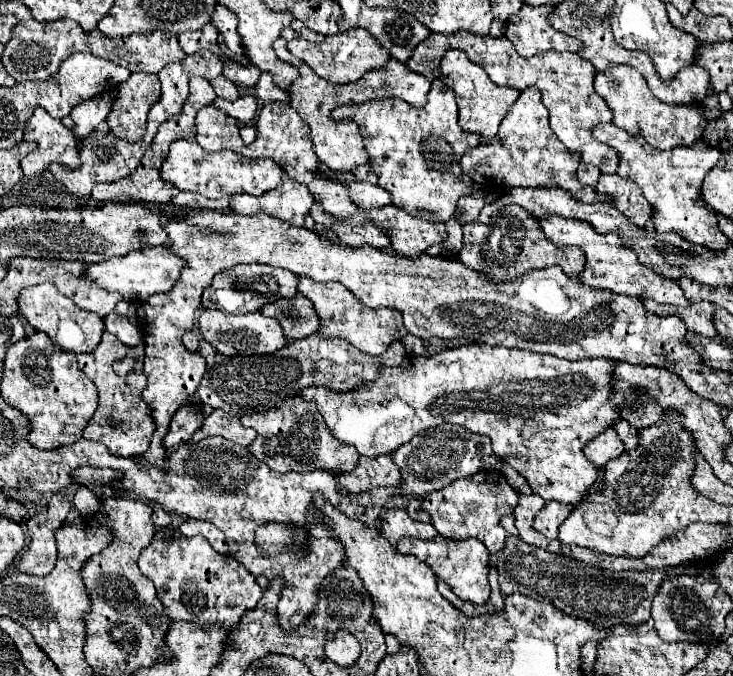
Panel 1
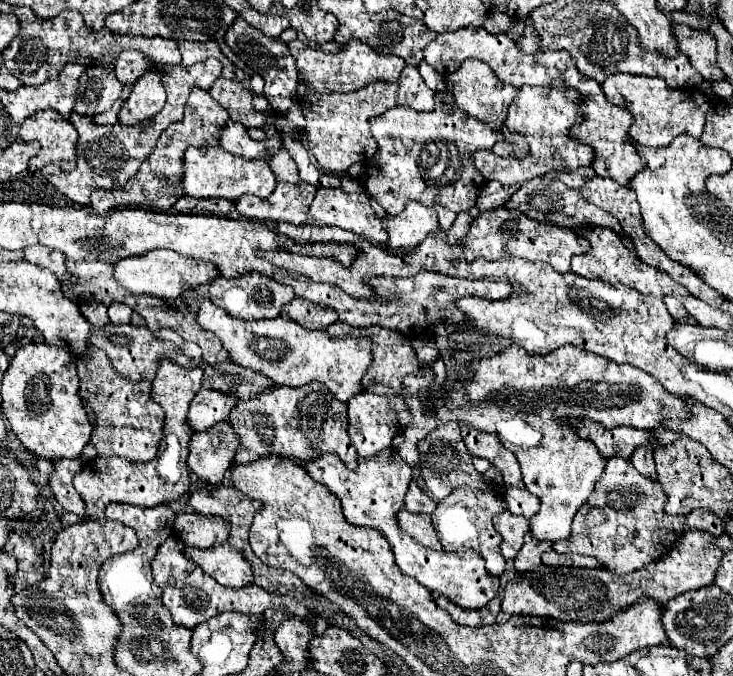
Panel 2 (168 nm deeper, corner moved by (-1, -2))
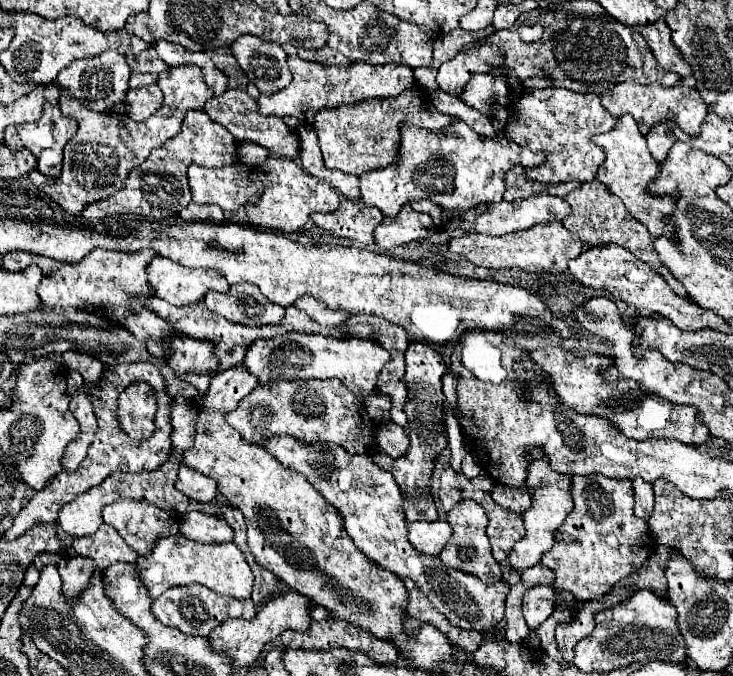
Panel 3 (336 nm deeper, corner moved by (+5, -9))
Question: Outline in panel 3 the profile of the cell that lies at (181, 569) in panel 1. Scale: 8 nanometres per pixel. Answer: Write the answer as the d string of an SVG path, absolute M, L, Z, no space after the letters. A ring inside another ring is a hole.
M194 584L194 586L174 586L166 590L162 596L158 596L152 602L152 612L164 626L178 628L180 632L192 636L208 636L220 622L228 618L252 620L256 616L256 606L252 600L234 600L234 598L218 596L210 588Z

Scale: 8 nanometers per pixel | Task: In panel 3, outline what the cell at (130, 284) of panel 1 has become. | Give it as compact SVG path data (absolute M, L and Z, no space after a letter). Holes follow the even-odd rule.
M156 256L146 268L152 296L174 306L186 306L202 300L208 290L226 292L230 286L222 274L204 268L186 268L170 258Z

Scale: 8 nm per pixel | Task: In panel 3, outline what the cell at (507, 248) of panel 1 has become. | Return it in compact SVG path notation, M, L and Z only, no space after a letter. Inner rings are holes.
M560 222L538 224L530 230L518 230L504 236L486 236L486 234L466 234L466 238L454 238L448 244L452 254L460 254L470 260L474 266L484 268L520 268L534 274L562 274L568 268L568 260L582 254L580 238L570 234Z

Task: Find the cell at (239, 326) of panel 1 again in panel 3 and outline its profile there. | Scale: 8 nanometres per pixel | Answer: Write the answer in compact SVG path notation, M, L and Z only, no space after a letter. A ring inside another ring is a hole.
M284 334L278 338L254 340L248 346L246 358L242 364L246 366L246 370L250 370L250 374L254 374L258 378L258 384L262 384L262 386L268 386L276 380L328 380L328 378L338 378L360 402L364 402L372 394L374 384L376 384L376 376L388 360L390 360L388 352L372 340L362 342L362 338L338 340L338 338L328 338L322 334Z

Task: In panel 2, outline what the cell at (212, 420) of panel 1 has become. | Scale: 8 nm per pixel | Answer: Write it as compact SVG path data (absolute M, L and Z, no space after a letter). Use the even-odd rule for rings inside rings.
M226 421L216 423L216 427L208 427L192 435L186 465L200 481L218 487L230 463L234 461L234 453L238 447L240 437L232 431L232 425Z

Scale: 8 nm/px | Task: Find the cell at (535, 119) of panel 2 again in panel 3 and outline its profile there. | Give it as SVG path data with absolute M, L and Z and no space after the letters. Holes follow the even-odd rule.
M528 88L509 107L508 114L506 135L532 152L544 152L544 164L526 168L528 178L544 184L594 180L598 166L604 162L604 150L592 144L590 138L612 130L616 124L616 118L602 108L598 94L576 94L566 88Z

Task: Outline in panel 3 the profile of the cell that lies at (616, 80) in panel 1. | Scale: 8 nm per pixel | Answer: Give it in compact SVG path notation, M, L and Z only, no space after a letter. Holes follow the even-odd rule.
M620 82L606 90L602 94L602 106L612 114L612 116L622 116L622 114L632 114L634 120L638 122L638 128L642 136L650 132L652 126L662 124L662 122L674 122L678 124L680 130L684 130L690 136L700 134L700 124L708 114L706 104L702 102L702 96L698 94L696 88L688 88L684 84L678 84L674 88L666 88L662 84L638 84L638 82Z

